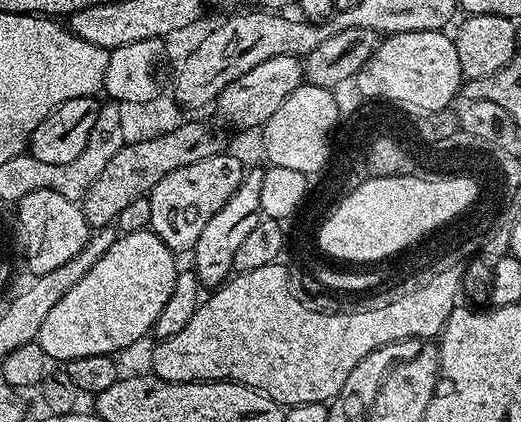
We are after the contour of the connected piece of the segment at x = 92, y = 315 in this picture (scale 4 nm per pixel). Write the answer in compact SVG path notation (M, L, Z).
M150 229L121 234L110 249L98 258L97 264L57 302L42 321L38 342L49 360L67 361L95 354L115 356L128 345L147 336L162 313L162 305L170 301L178 274L177 256Z

